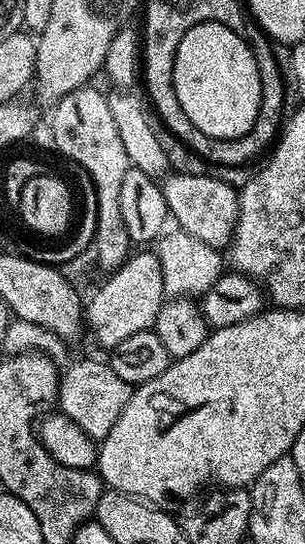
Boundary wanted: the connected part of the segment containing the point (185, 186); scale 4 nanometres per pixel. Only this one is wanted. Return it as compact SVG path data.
M170 173L162 179L163 193L170 217L182 231L207 242L221 250L228 247L235 232L236 218L239 216L238 189L213 177L205 175L185 175Z

